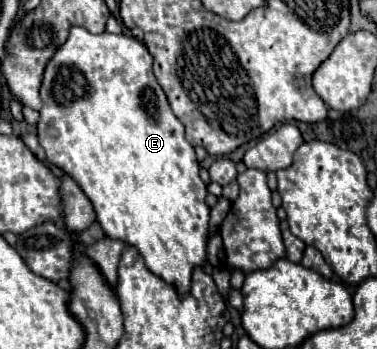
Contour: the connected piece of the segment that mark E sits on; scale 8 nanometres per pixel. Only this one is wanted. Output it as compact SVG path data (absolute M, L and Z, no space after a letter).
M72 27L68 41L56 51L56 55L50 59L50 63L46 65L46 71L44 71L44 81L42 81L42 89L40 89L40 97L42 97L44 105L40 109L40 119L38 119L38 139L46 151L48 163L66 171L82 187L86 197L92 201L96 219L102 225L104 233L110 239L120 239L126 245L136 247L142 253L146 267L154 275L162 277L166 283L174 285L178 295L186 295L190 291L194 269L202 267L208 261L206 247L208 247L208 233L210 233L210 207L206 205L206 183L198 175L198 161L194 155L194 147L184 139L184 125L172 113L168 97L162 91L162 87L152 71L152 63L154 63L154 57L146 49L146 45L142 41L138 41L136 37L112 35L112 33L94 35L84 27Z

